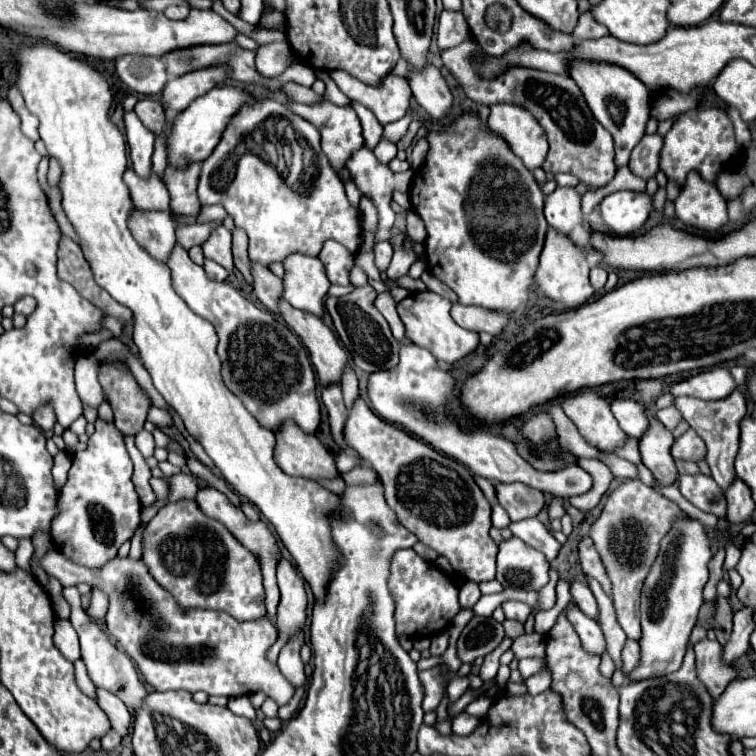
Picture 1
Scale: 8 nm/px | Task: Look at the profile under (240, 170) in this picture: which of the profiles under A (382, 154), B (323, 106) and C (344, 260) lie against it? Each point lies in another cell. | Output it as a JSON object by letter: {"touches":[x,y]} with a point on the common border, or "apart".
{"A":"apart","B":{"touches":[317,131]},"C":{"touches":[339,243]}}

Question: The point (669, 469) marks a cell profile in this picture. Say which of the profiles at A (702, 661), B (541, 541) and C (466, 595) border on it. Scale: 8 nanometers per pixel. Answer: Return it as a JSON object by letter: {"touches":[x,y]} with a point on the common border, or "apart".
{"A":"apart","B":"apart","C":"apart"}

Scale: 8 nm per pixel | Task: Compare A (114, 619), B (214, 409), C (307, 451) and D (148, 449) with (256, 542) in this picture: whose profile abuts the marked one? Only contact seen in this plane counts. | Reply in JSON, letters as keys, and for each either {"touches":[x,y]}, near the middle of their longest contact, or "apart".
{"A":{"touches":[270,619]},"B":{"touches":[270,526]},"C":"apart","D":"apart"}

